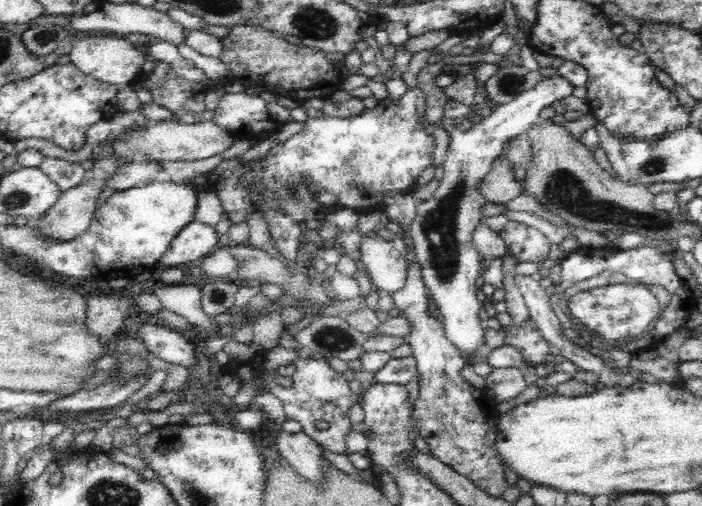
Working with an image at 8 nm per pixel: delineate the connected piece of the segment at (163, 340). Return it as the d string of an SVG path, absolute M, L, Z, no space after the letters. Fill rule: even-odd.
M162 322L144 324L142 328L138 328L138 338L148 348L148 352L166 362L184 366L192 372L198 366L198 356L192 344L186 338L182 338L180 332L174 332L174 328L168 328Z

